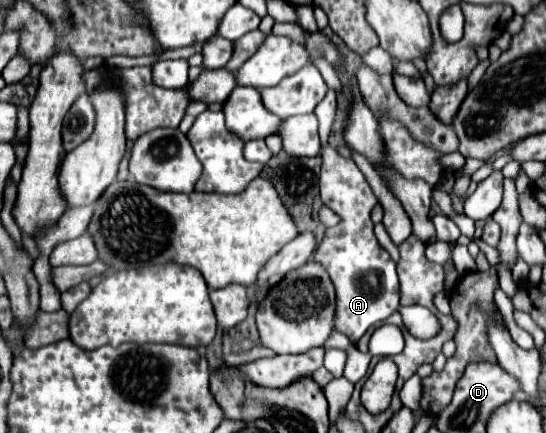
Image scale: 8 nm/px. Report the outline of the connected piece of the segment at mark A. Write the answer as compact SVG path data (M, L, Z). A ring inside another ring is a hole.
M321 138L321 148L323 148L321 150L323 176L319 182L321 200L325 206L335 210L335 214L341 218L341 224L325 232L325 238L321 240L313 258L325 266L337 290L337 330L343 332L353 344L357 344L359 338L373 324L379 324L387 320L393 312L401 310L399 278L397 278L395 262L391 260L389 252L381 248L381 244L373 234L371 210L377 204L377 198L371 186L367 184L365 176L361 174L361 170L355 166L353 160L341 160L341 156L335 154L327 138ZM371 274L377 282L371 280Z

